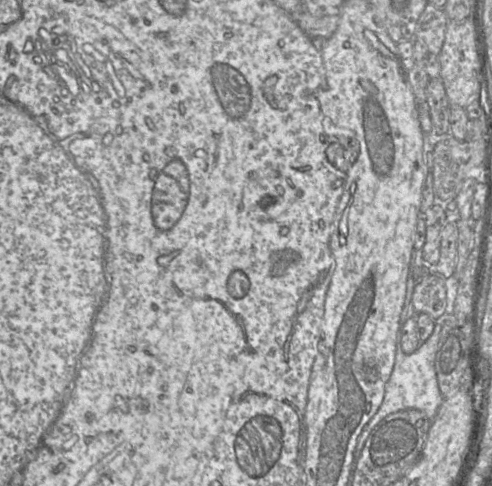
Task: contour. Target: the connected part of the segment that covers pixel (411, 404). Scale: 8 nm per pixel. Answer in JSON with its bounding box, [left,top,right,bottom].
[355,321,443,461]

